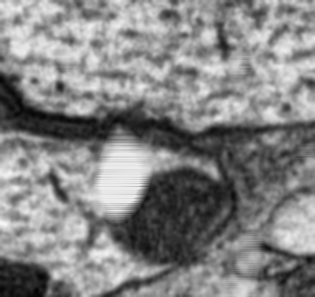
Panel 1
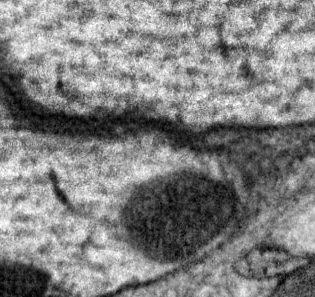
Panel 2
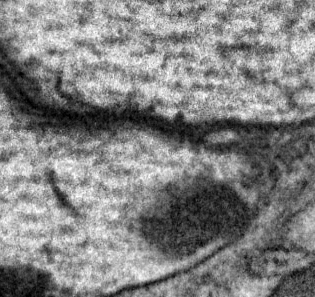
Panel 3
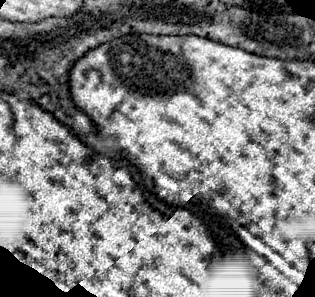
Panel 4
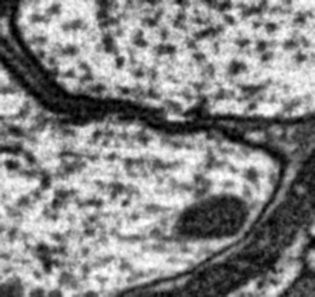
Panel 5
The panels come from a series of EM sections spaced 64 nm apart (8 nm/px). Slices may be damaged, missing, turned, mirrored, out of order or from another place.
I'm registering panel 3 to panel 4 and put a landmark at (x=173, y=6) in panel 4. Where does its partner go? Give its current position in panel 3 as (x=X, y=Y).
(x=222, y=283)

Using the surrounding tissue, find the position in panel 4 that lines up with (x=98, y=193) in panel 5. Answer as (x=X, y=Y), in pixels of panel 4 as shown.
(x=225, y=150)

